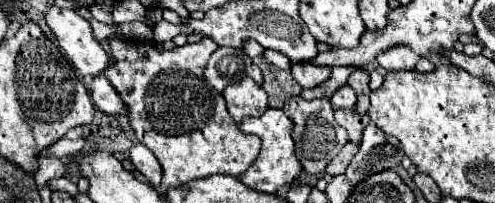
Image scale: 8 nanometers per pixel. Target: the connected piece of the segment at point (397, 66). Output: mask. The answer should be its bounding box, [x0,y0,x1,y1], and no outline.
[377,45,419,71]

